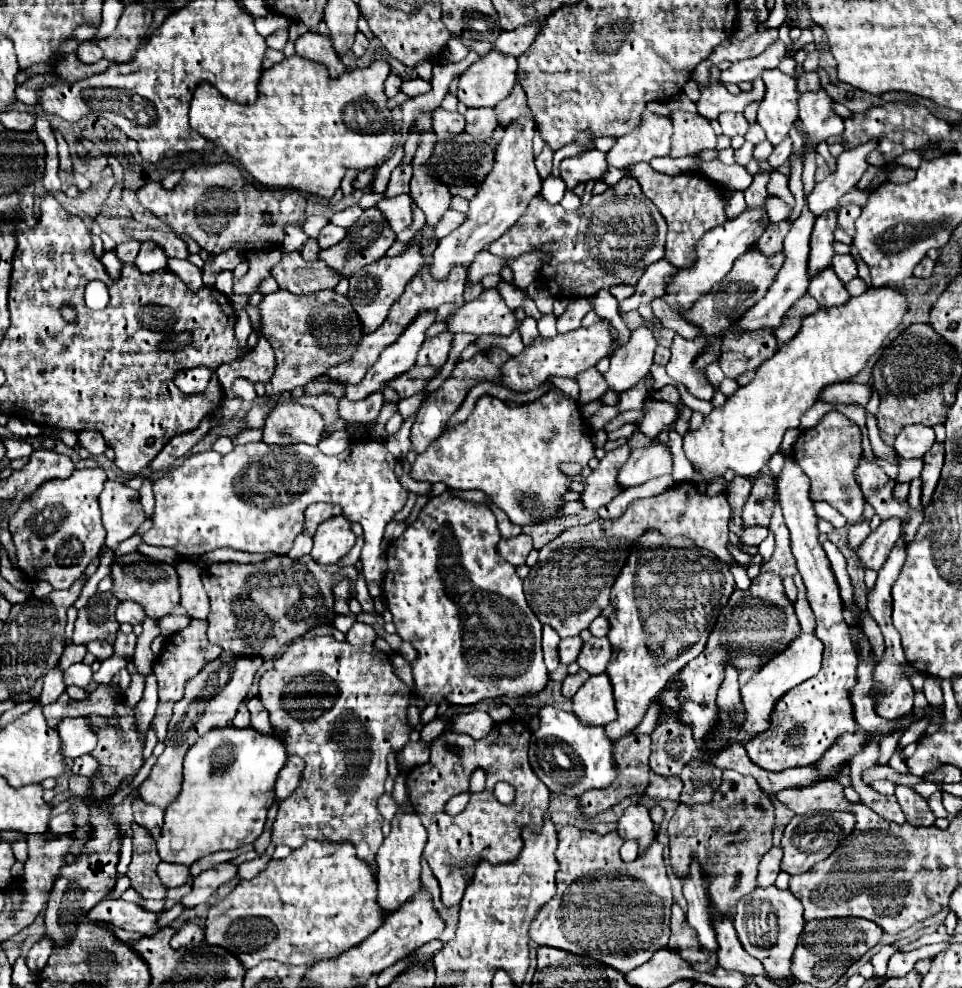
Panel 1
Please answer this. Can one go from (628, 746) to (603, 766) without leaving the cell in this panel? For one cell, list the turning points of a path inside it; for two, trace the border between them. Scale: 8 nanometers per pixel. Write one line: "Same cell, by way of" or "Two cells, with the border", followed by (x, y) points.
Two cells, with the border (579, 799), (584, 792), (608, 788), (616, 779), (617, 764), (613, 755), (613, 743)

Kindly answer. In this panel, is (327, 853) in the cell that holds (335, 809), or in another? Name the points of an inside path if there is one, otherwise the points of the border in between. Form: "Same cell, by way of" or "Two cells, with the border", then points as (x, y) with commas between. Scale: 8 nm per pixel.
Two cells, with the border (292, 850), (301, 848), (308, 840), (352, 843), (353, 847), (356, 847), (358, 858), (365, 860), (369, 867), (376, 870)

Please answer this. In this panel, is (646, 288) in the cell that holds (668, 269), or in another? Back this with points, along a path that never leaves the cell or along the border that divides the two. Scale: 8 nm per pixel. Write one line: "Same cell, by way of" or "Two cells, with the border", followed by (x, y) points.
Same cell, by way of (653, 275)

